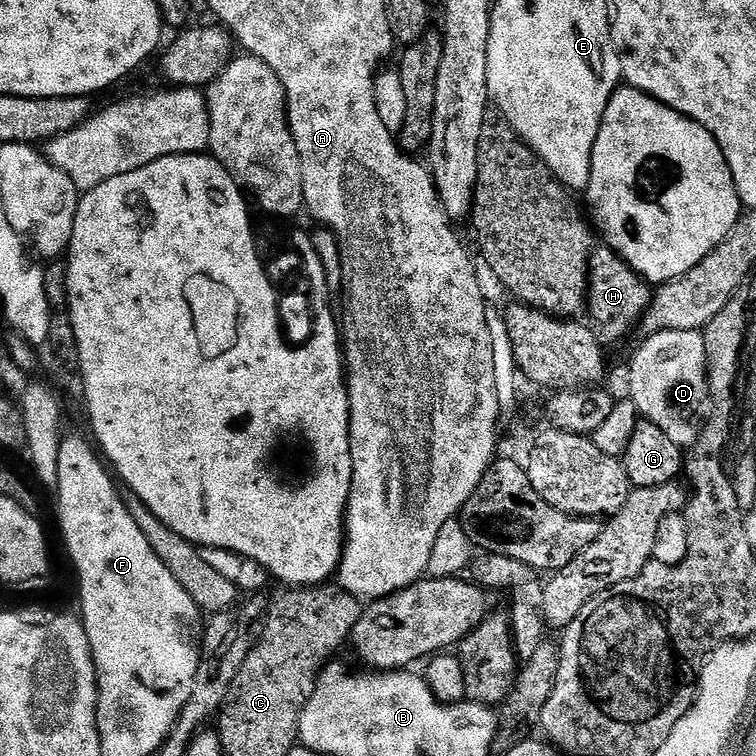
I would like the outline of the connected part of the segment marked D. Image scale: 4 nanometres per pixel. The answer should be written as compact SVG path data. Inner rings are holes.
M666 330L643 341L628 368L628 392L635 411L663 430L681 450L691 448L698 438L710 407L706 346L700 332Z

